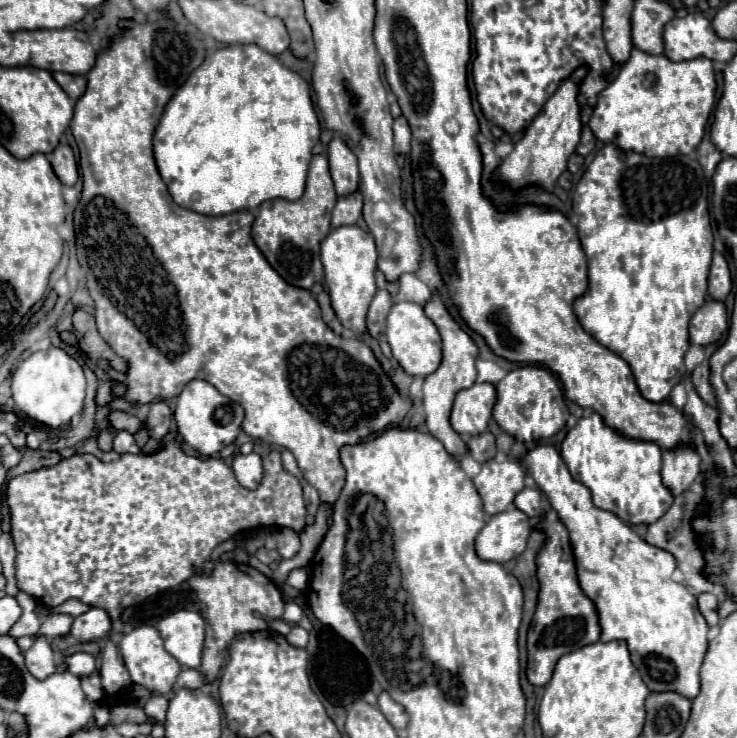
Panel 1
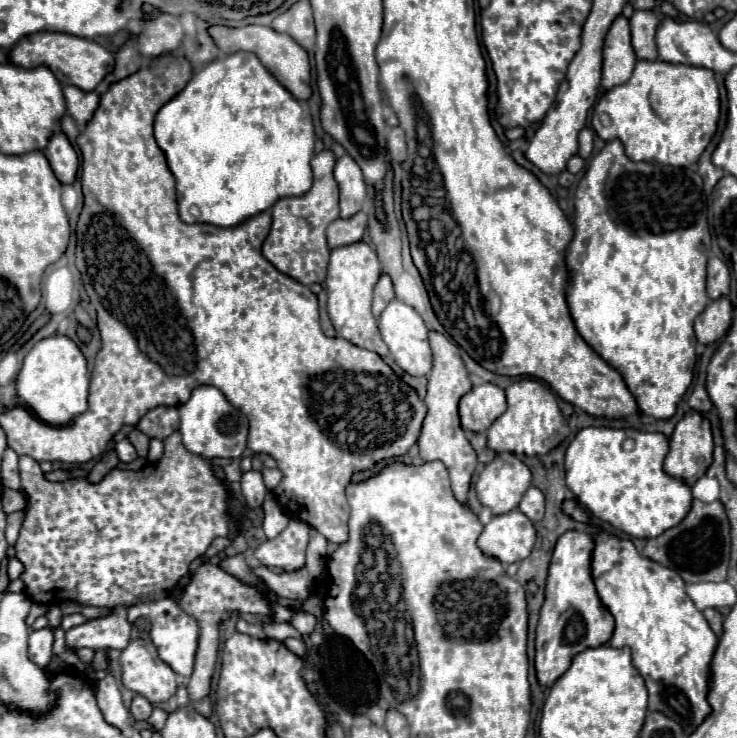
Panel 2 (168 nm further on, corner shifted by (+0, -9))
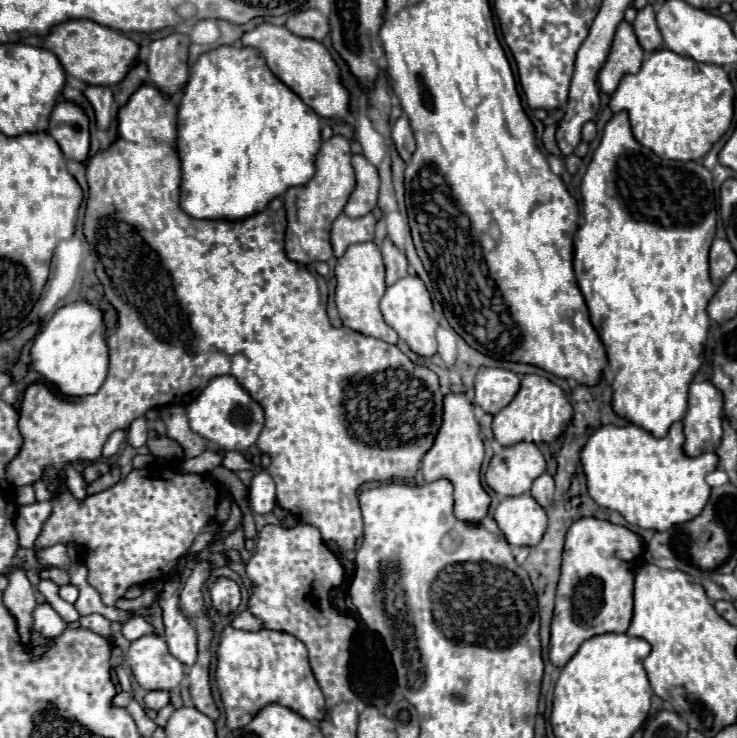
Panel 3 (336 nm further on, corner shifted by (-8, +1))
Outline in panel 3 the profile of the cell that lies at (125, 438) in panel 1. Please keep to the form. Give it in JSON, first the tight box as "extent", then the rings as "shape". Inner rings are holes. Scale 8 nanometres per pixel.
{"extent":[128,416,148,448],"shape":[[[140,416],[130,424],[128,430],[128,444],[134,448],[140,448],[146,444],[146,436],[148,436],[148,418]]]}

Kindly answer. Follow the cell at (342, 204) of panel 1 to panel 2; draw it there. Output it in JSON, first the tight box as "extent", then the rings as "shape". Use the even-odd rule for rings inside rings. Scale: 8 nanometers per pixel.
{"extent":[328,212,368,246],"shape":[[[358,212],[350,218],[336,218],[330,226],[328,226],[328,246],[346,246],[348,242],[358,242],[364,234],[368,216],[366,212]]]}

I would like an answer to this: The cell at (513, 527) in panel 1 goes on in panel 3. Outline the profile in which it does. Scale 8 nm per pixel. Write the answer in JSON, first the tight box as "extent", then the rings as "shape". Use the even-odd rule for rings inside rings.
{"extent":[494,494,548,546],"shape":[[[530,494],[504,498],[494,512],[494,520],[514,546],[536,546],[548,526],[544,508]]]}

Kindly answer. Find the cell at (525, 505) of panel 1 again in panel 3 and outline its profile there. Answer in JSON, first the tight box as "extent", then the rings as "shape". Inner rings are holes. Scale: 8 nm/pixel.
{"extent":[532,474,554,508],"shape":[[[542,474],[534,480],[532,484],[532,498],[542,506],[542,508],[548,508],[548,504],[552,502],[552,492],[554,492],[554,480],[550,474]]]}

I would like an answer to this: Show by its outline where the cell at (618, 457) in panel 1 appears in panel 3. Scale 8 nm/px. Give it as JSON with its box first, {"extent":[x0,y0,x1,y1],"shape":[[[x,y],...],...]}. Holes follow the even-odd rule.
{"extent":[582,422,718,532],"shape":[[[682,422],[672,424],[670,432],[664,438],[654,438],[652,434],[632,424],[626,424],[626,426],[608,424],[596,430],[588,438],[588,444],[584,446],[584,452],[582,452],[582,464],[584,464],[584,474],[588,480],[590,496],[600,506],[620,512],[630,524],[640,526],[640,528],[662,532],[676,524],[690,522],[702,512],[702,508],[706,506],[710,498],[710,486],[706,482],[706,476],[718,468],[718,454],[706,452],[702,456],[690,458],[684,454],[682,446],[684,446]]]}

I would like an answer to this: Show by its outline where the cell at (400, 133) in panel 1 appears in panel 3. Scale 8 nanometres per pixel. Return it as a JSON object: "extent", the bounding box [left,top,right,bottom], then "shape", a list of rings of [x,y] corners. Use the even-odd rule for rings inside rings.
{"extent":[392,114,416,162],"shape":[[[402,114],[396,124],[392,126],[392,142],[398,150],[398,154],[402,156],[404,162],[410,160],[410,156],[414,154],[416,146],[414,146],[414,136],[412,136],[412,128],[408,124],[408,118]]]}

